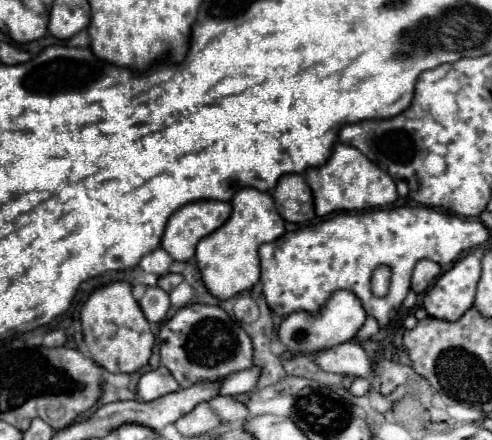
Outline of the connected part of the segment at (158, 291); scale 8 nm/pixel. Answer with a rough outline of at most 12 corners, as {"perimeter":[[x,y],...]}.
{"perimeter":[[150,286],[138,304],[148,322],[162,322],[170,298]]}

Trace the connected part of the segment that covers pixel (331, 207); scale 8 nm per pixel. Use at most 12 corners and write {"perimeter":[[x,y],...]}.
{"perimeter":[[338,142],[304,178],[318,216],[398,198],[388,172]]}

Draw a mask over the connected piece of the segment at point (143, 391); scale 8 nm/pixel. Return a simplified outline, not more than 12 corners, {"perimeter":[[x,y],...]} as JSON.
{"perimeter":[[164,366],[142,374],[138,398],[152,402],[178,392]]}

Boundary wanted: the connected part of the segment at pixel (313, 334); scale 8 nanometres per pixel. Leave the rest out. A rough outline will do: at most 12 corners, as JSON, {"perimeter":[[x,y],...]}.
{"perimeter":[[338,290],[318,314],[294,312],[278,328],[290,358],[352,340],[366,314]]}

